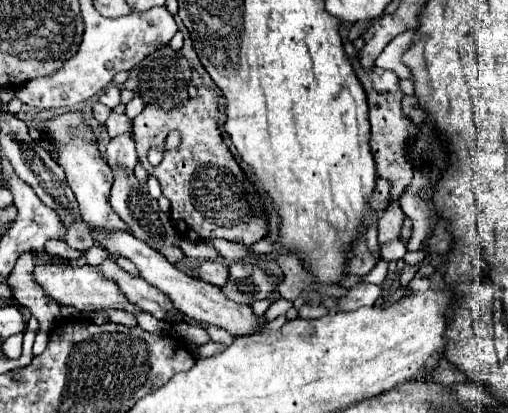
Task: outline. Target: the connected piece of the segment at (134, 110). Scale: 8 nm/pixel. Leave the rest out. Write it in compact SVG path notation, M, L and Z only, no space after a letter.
M135 96L127 105L125 114L130 118L134 119L144 109L145 104L140 96Z

